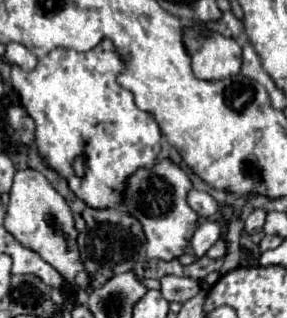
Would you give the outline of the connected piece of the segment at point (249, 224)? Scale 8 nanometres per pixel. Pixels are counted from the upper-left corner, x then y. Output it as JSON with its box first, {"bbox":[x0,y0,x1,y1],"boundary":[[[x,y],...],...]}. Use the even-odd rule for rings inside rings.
{"bbox":[245,210,267,234],"boundary":[[[253,210],[251,214],[249,214],[249,218],[245,220],[245,234],[257,234],[257,232],[261,232],[261,228],[263,228],[263,224],[265,224],[265,216],[267,216],[267,212],[265,210]]]}

